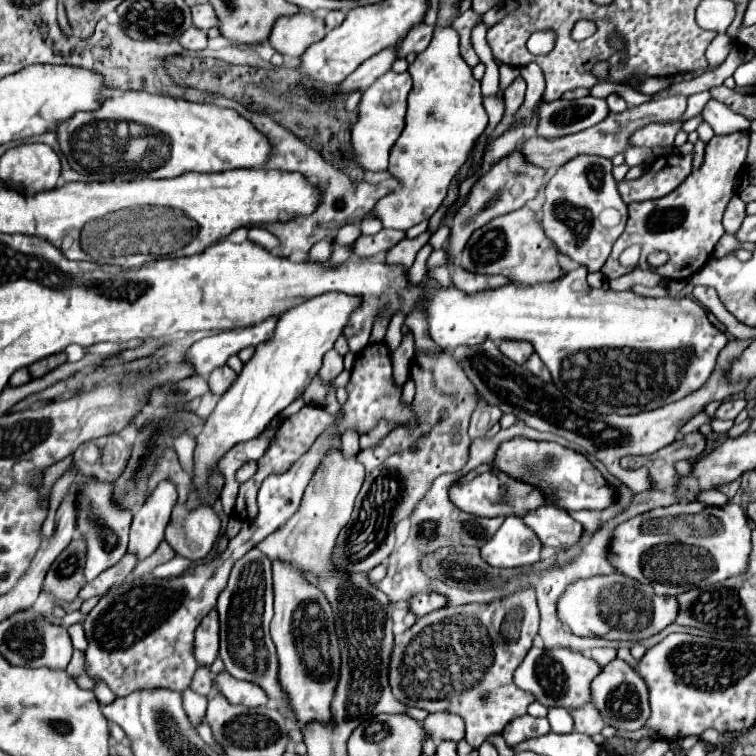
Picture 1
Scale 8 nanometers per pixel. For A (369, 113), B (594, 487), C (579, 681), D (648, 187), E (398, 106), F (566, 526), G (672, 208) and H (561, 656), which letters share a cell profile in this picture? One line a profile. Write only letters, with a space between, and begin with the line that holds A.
A E
B
C H
D
F
G

